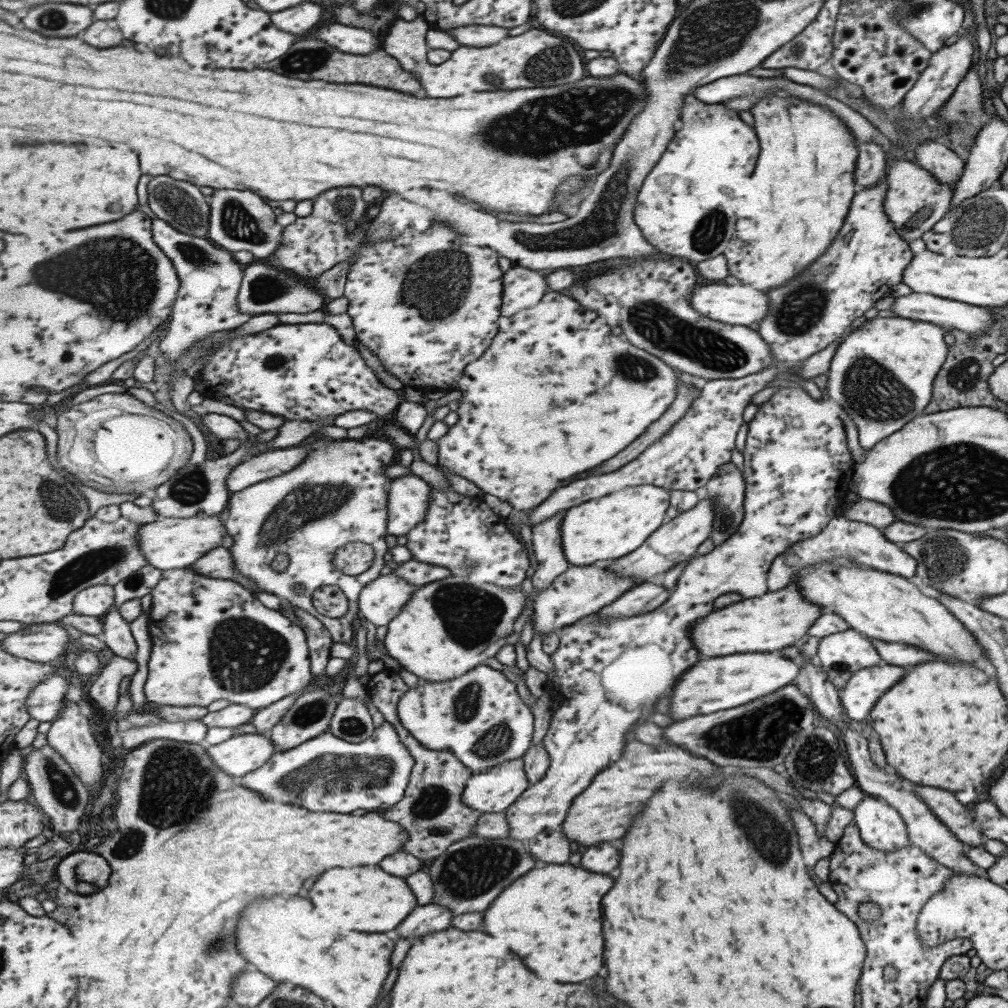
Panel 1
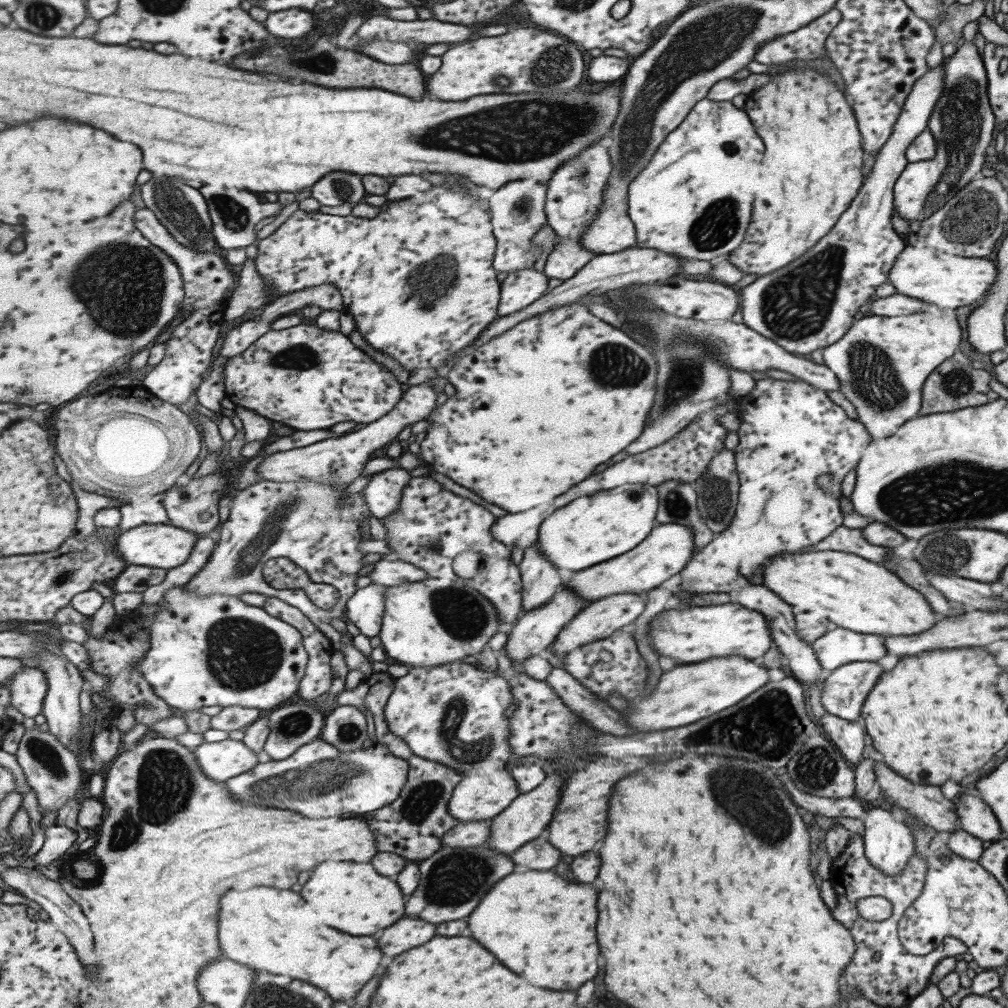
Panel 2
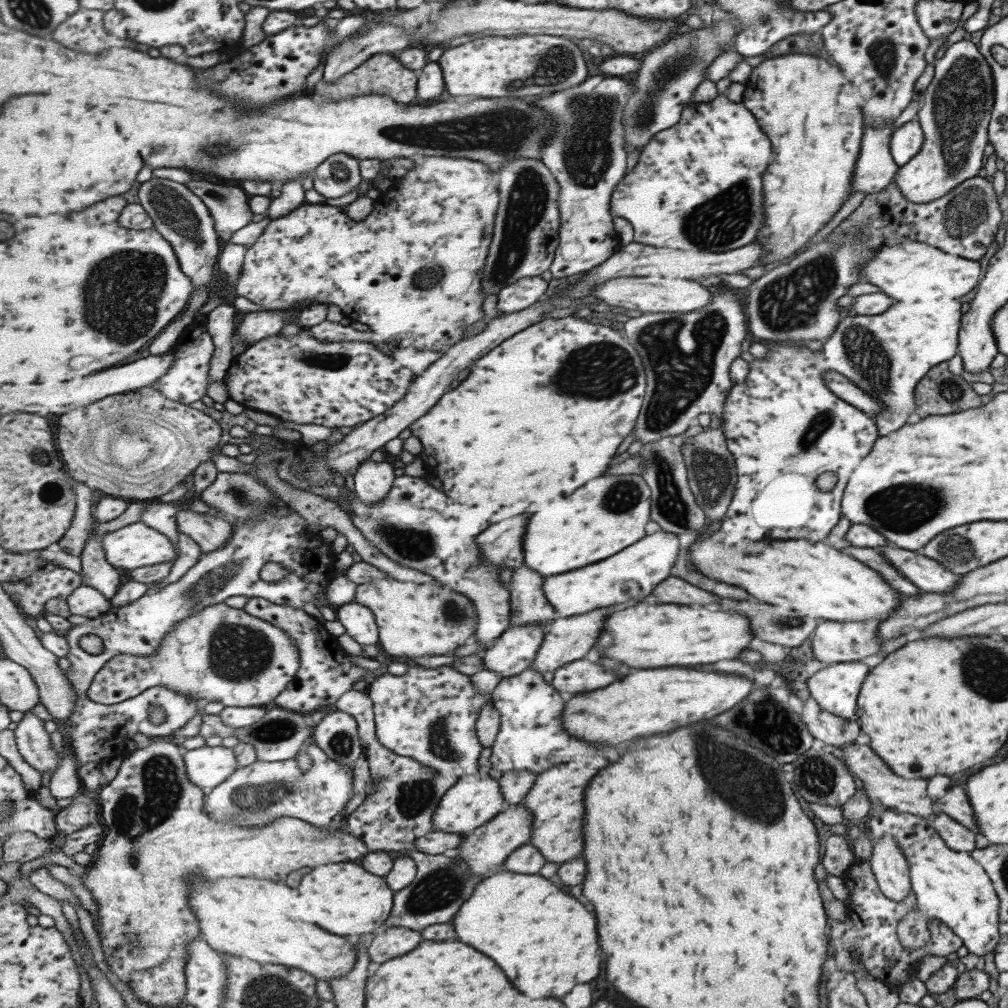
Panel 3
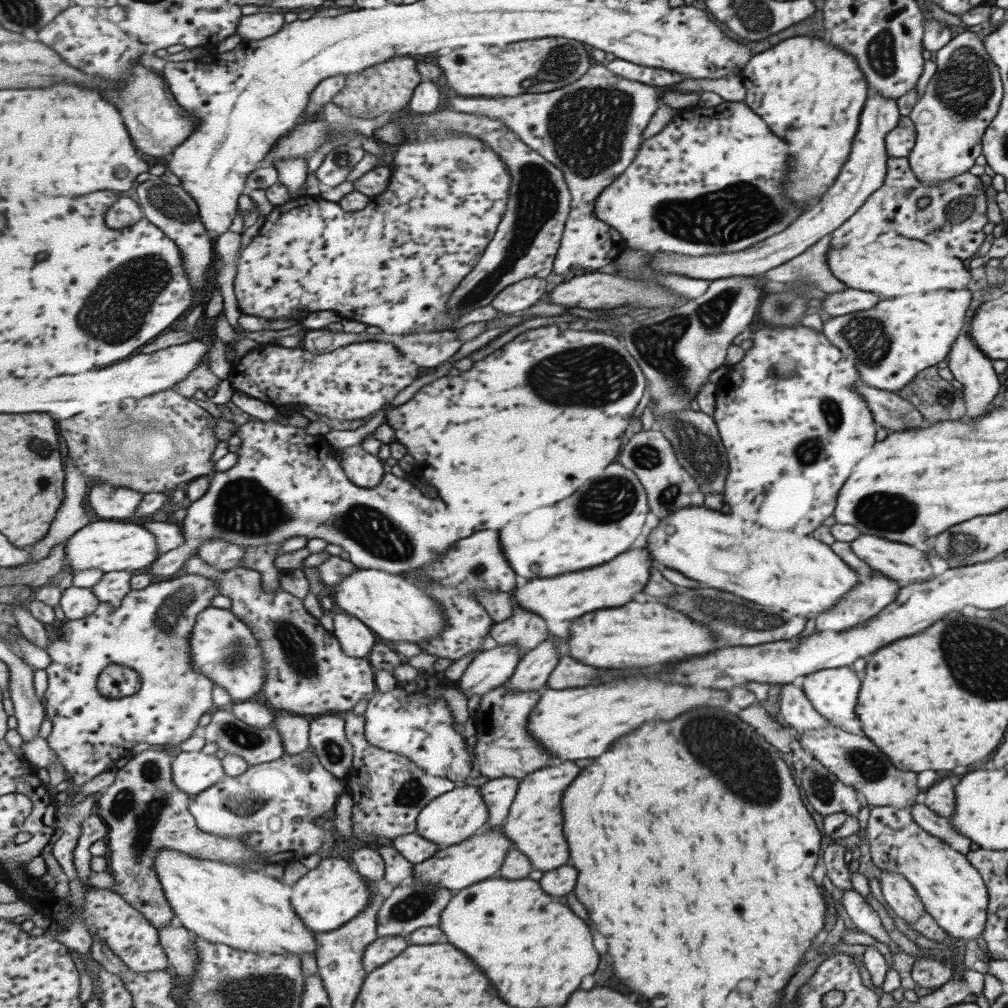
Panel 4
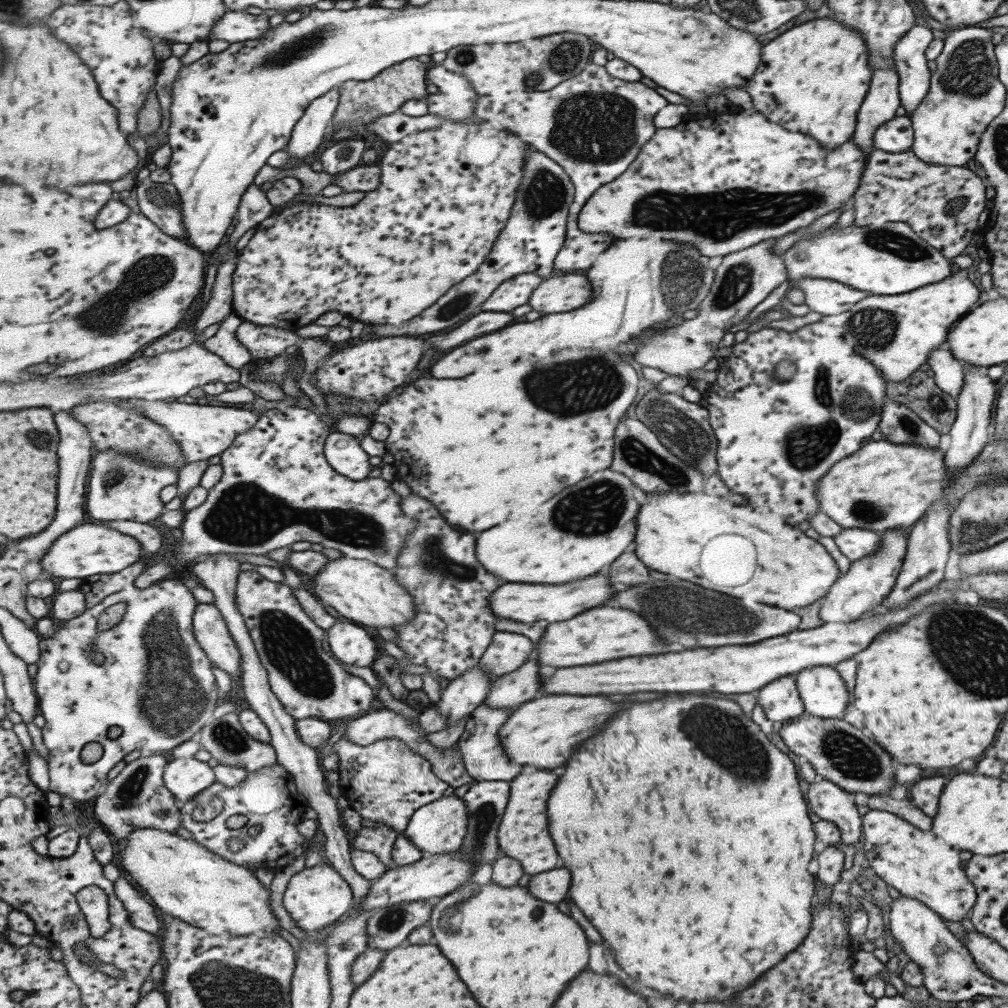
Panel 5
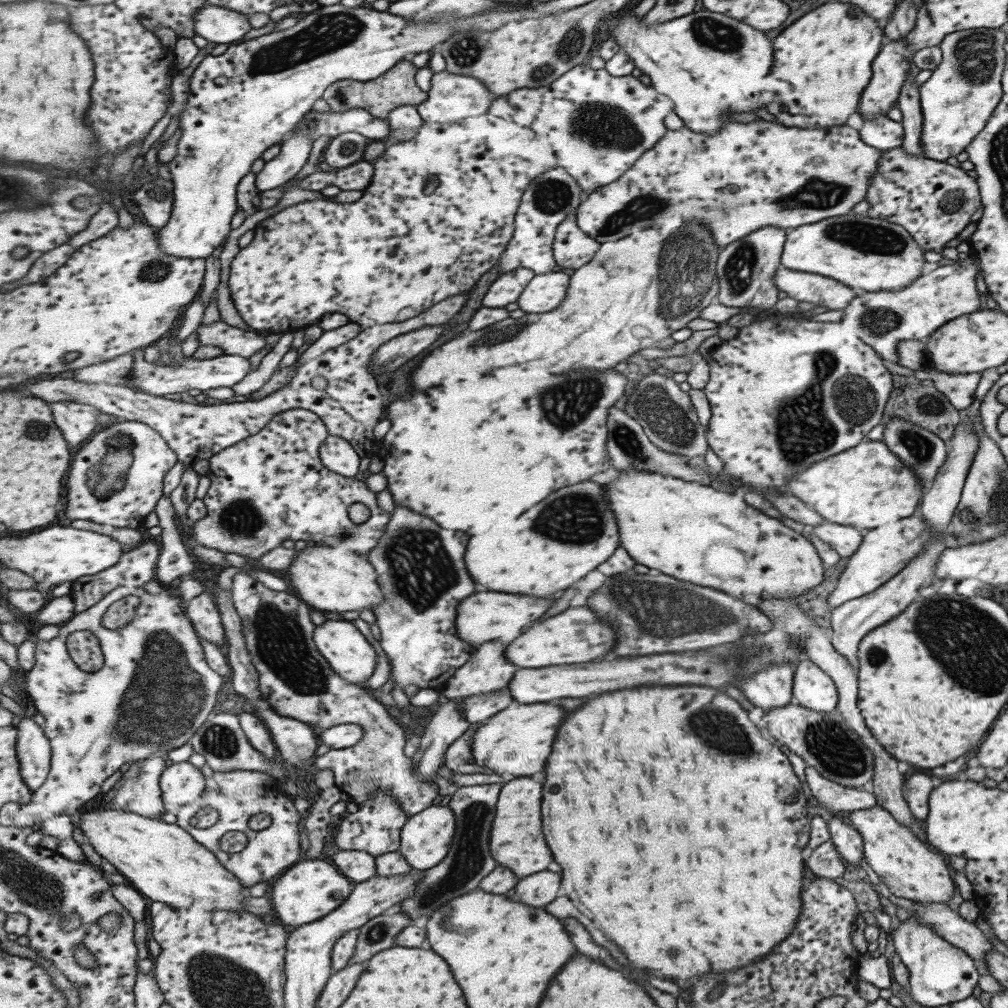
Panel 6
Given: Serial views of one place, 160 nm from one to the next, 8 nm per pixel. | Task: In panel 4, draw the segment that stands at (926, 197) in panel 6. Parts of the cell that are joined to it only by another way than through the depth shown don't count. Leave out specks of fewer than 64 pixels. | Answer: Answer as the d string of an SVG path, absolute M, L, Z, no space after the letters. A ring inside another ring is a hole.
M888 156L886 160L886 173L875 192L872 192L859 208L846 218L833 232L828 244L829 248L843 248L847 243L864 243L875 238L881 233L895 233L905 238L926 242L928 245L943 251L948 256L965 259L976 256L976 252L985 238L983 225L987 224L985 216L985 192L978 176L968 171L953 176L952 179L941 181L934 185L924 185L909 168L907 157ZM922 196L929 199L929 203L923 208L917 208L916 201Z

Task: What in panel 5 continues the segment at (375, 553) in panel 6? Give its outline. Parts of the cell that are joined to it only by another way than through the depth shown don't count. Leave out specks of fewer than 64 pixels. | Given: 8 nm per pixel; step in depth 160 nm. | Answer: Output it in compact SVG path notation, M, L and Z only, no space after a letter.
M417 495L403 497L405 513L419 521L416 531L408 536L406 547L400 552L397 566L392 568L396 579L413 594L416 604L416 615L404 626L394 628L396 645L406 654L407 662L415 666L426 666L433 678L445 677L449 682L445 690L441 691L440 700L436 706L443 716L447 717L447 725L457 724L465 718L467 720L476 708L486 702L492 691L495 678L492 678L482 666L481 659L488 646L493 642L498 622L495 612L492 611L491 598L503 582L491 576L485 566L481 564L477 554L477 538L473 534L459 534L457 530L449 528L447 520L443 520L441 512L427 502L426 498Z

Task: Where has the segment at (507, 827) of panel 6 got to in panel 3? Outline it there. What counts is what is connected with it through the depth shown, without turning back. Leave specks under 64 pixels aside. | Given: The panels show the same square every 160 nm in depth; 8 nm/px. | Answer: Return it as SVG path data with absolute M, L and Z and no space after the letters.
M603 756L581 758L577 761L558 764L545 772L538 773L534 787L524 800L534 814L532 839L530 843L545 854L548 862L567 862L581 856L585 848L583 834L583 814L585 814L585 788L589 780L603 768L609 766L609 760Z

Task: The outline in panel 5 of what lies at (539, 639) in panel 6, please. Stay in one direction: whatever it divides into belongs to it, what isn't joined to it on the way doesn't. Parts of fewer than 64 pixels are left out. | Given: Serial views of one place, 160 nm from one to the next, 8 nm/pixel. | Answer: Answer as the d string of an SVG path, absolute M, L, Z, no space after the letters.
M603 604L589 612L583 612L581 616L575 616L573 620L550 623L542 639L536 643L534 656L540 660L540 664L563 668L663 652L667 652L667 646L659 642L647 620L643 620L637 612Z

